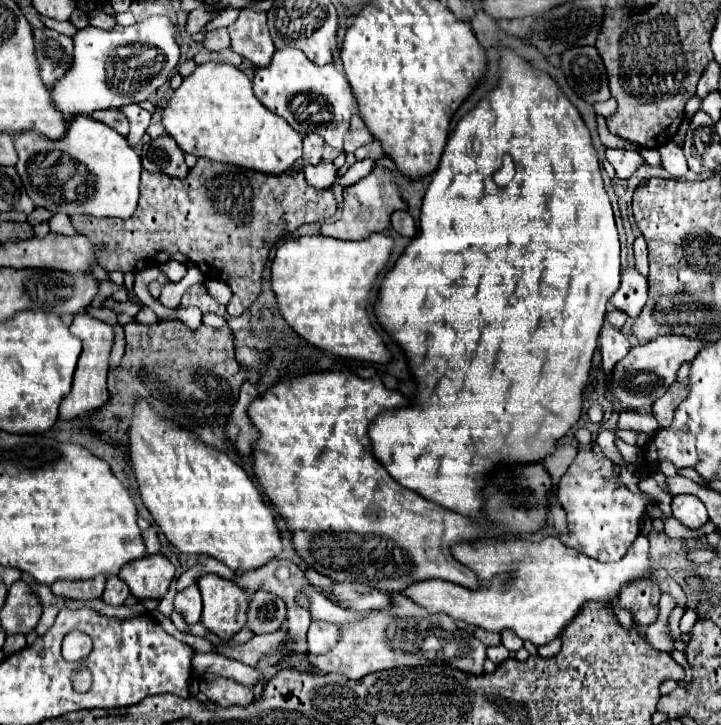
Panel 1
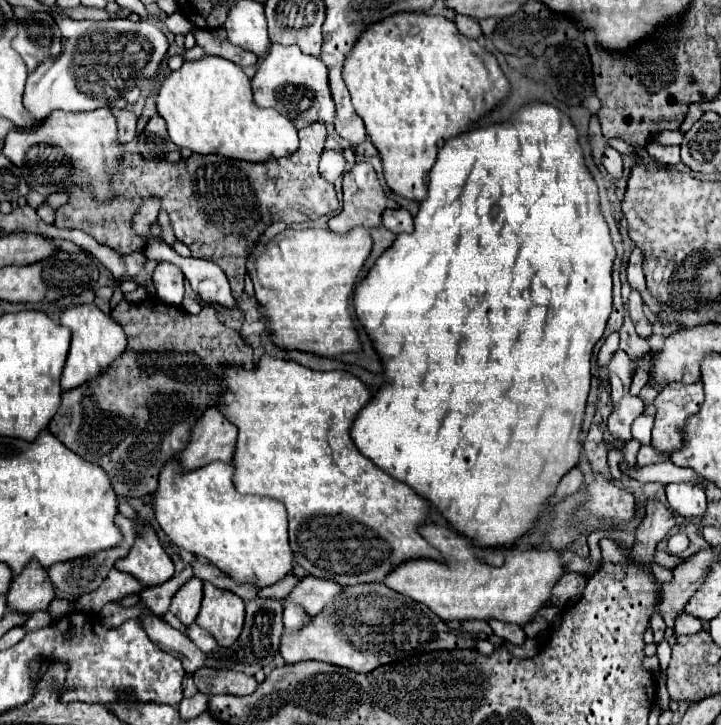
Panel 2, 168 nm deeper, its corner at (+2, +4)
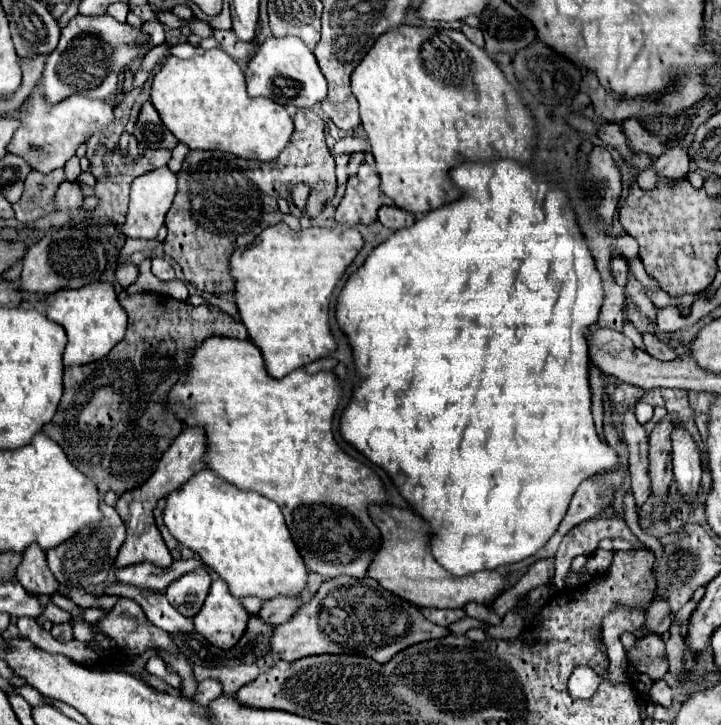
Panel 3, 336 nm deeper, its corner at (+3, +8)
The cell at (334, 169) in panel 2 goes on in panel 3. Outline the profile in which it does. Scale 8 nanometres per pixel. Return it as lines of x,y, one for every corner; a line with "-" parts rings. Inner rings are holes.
345,136
337,141
332,151
335,154
353,154
353,152
365,152
367,150
367,140
365,138
357,138
357,136

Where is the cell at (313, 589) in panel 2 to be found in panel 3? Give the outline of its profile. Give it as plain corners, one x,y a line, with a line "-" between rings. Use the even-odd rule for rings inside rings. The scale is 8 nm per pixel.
299,596
299,598
273,598
273,600
265,600
261,610
257,612
259,618
263,618
267,624
283,624
285,620
289,620
289,616
293,616
293,612
297,612
297,608
307,600
309,596

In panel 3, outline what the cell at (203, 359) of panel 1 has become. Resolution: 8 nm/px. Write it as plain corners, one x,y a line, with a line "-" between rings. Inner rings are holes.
125,290
119,294
119,302
129,314
125,340
121,340
105,358
97,362
65,368
63,398
57,406
53,420
41,430
63,448
69,462
77,470
81,470
87,478
95,482
99,494
105,494
107,490
123,494
141,486
153,474
163,452
181,434
183,424
171,414
169,406
165,404
165,396
179,378
177,370
189,368
191,350
209,336
235,336
241,340
247,338
245,326
225,314
219,306
191,306
167,294
129,294

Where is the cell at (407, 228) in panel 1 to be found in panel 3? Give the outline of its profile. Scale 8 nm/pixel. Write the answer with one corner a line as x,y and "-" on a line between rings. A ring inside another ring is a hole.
381,206
379,208
379,222
391,230
401,230
407,228
415,222
415,216
407,210
395,208
395,206

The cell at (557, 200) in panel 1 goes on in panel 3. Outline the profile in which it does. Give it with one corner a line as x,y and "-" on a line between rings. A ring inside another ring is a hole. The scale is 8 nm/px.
513,160
477,164
465,162
451,172
451,178
465,194
453,204
427,212
415,222
415,226
401,228
375,246
367,260
349,276
337,298
335,318
341,332
347,336
355,362
355,388
349,406
345,406
341,414
339,434
369,462
383,468
395,482
401,496
431,526
433,558
445,570
465,576
479,570
495,570
497,566
515,564
533,556
559,528
577,486
589,476
617,466
619,458
613,448
599,440
591,416
589,356
585,336
597,322
603,288
567,194
557,186
549,186
545,176
537,176
529,166
521,166

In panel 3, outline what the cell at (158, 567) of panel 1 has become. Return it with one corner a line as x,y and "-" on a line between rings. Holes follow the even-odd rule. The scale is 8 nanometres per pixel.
189,426
183,428
183,432
173,440
173,444
165,452
165,456
161,456
153,476
145,484
137,486
135,490
123,492
119,496
115,508
117,508
121,520
127,526
127,538
125,538
123,546
119,548
119,554
115,558
117,568
125,568
125,566
131,566
131,564
137,564
137,562
151,562
155,566
169,566
173,562
173,558
171,558
171,554
169,554
169,550
167,550
167,546
165,546
165,542
163,542
163,538
157,530
153,510
155,510
157,500
161,496
167,496
169,492
177,490
193,474
197,474
199,470
205,468
205,462
203,462
205,448
207,448
207,438
203,434
203,428
189,428

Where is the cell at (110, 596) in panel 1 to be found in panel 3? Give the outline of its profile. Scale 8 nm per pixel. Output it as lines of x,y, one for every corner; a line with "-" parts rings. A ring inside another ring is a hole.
199,558
177,560
169,568
159,568
151,562
141,562
127,568
117,568
117,580
123,584
133,584
137,588
151,588
157,592
165,592
165,588
177,580
179,576
191,572
193,568
207,568

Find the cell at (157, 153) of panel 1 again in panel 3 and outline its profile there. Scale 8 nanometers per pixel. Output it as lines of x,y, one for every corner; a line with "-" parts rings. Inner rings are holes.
145,102
141,106
133,136
137,138
137,142
141,146
147,146
149,150
157,150
157,148
167,148
173,150
177,146
177,138
169,132
169,128
161,122
157,110
153,108
151,102

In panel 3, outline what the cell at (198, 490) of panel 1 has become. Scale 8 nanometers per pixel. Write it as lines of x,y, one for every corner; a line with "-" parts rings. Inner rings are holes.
203,468
197,472
185,486
179,490
173,490
167,496
167,506
163,512
165,524
169,532
187,548
191,548
199,558
209,564
213,572
217,572
229,586
229,592
235,598
243,596
257,596
261,600
277,598
277,596
301,596
307,590
307,566
297,552
297,546
287,530
287,524
283,520
281,508
261,496
261,494
251,494
235,488
233,484
225,482
223,478
217,478
209,468

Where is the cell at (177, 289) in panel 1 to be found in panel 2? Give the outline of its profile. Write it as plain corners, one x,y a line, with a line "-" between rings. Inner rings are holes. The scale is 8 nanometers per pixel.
160,262
154,270
154,288
160,300
172,306
180,306
184,298
184,274
174,264

